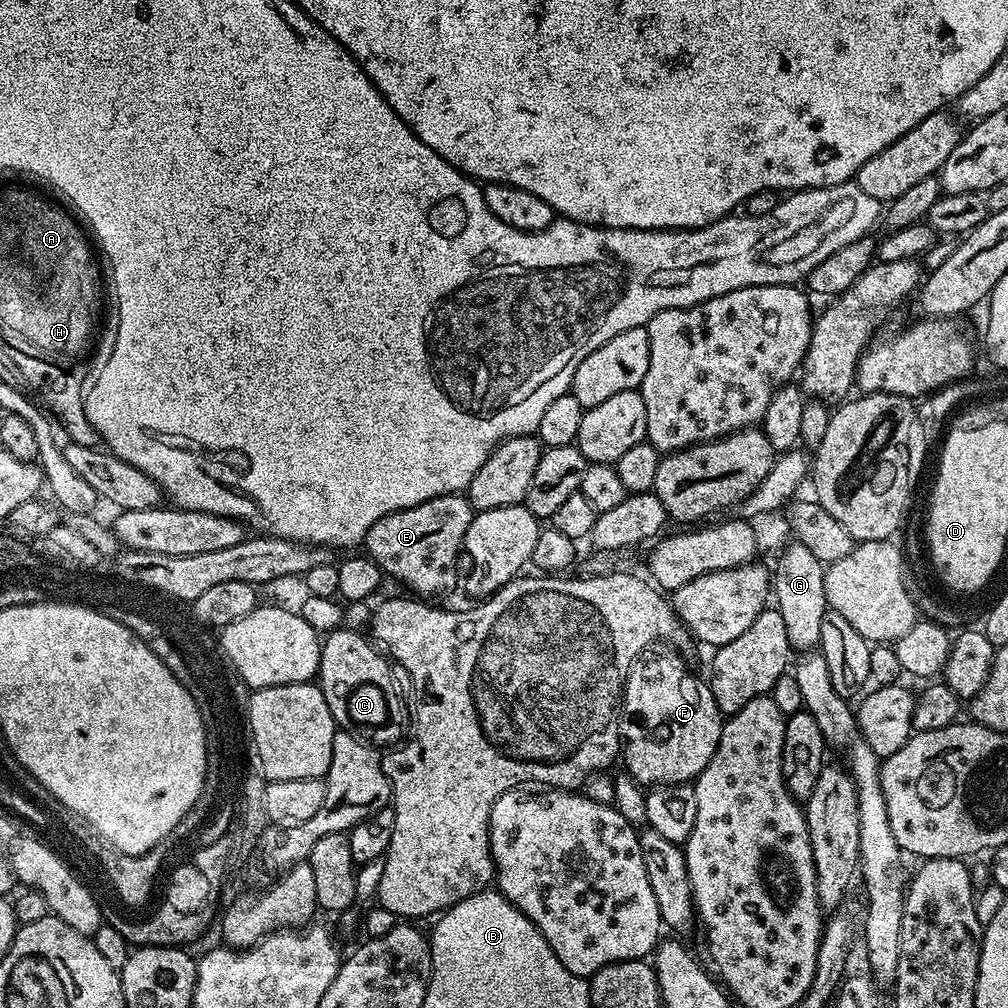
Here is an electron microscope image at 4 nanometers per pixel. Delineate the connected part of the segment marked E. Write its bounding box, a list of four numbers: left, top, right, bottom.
[363,492,474,598]

